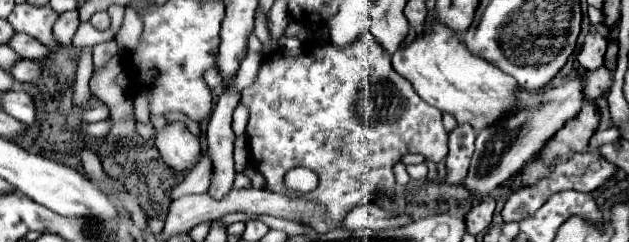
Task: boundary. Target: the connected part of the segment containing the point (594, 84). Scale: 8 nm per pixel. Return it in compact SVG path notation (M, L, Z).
M601 66L597 70L587 70L583 94L585 98L601 98L611 86L611 70Z

